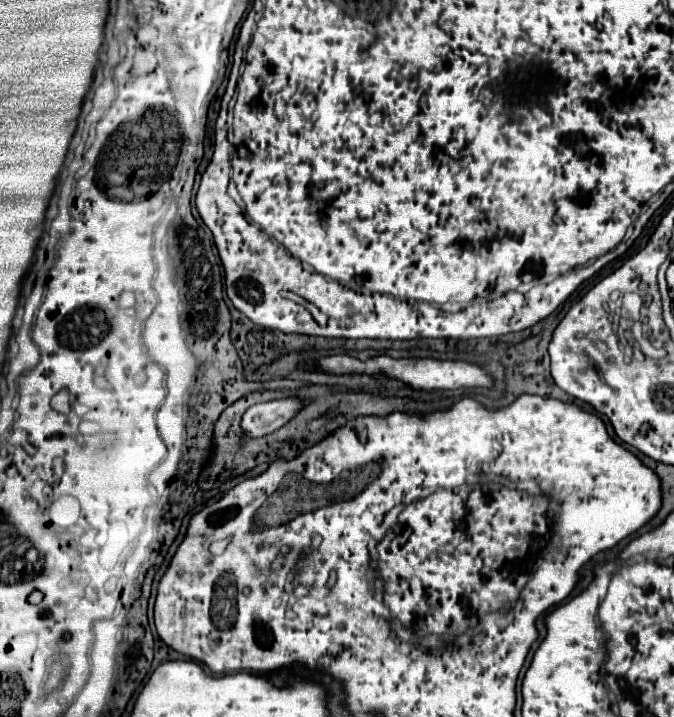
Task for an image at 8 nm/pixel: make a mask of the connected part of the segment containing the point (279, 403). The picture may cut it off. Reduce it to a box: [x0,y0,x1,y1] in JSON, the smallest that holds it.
[241,396,301,438]

